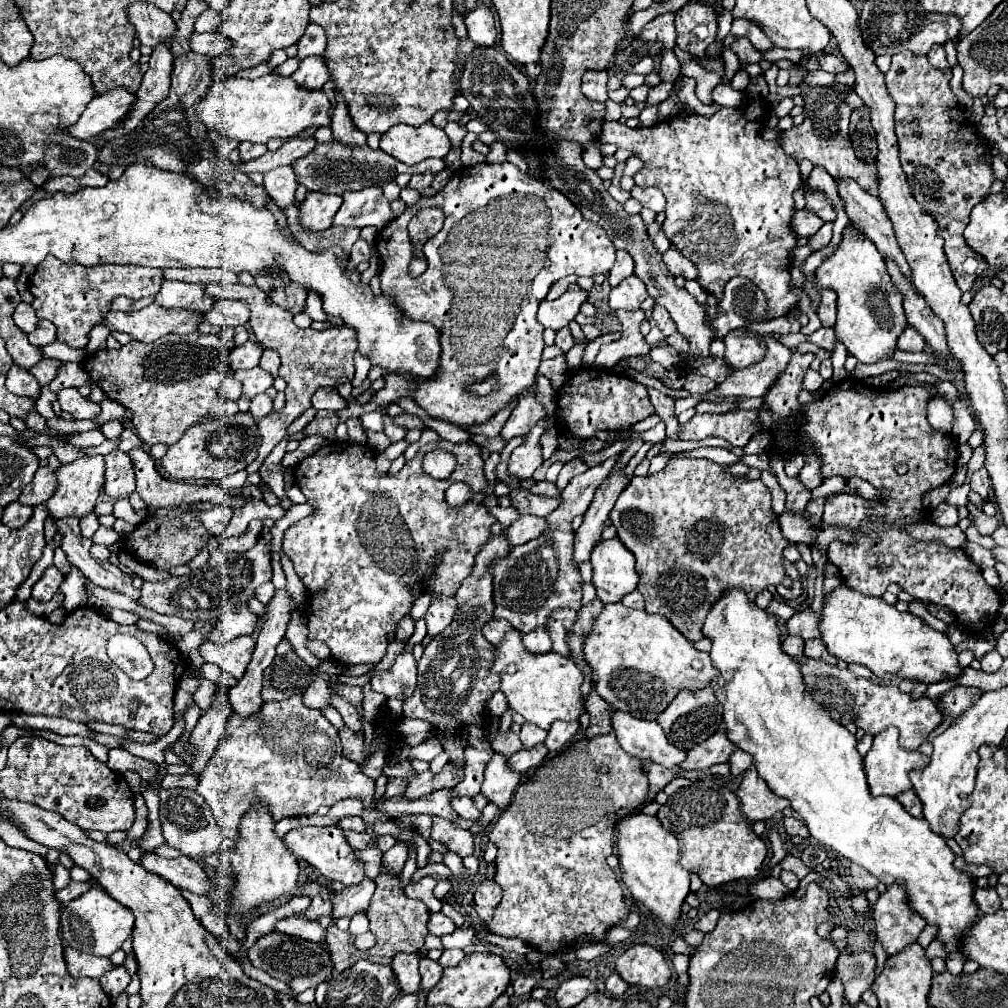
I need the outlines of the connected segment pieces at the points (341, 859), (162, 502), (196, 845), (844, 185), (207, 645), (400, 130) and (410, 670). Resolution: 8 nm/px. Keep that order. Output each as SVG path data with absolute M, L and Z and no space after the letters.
M303 826L293 828L283 836L283 842L291 854L295 854L301 860L307 860L313 864L329 882L343 882L345 886L359 884L365 876L363 868L357 862L357 856L353 848L347 844L345 832L341 826Z
M143 448L131 450L129 452L133 464L135 464L135 476L137 476L137 492L141 494L141 498L147 502L149 510L157 510L157 508L173 508L173 506L181 506L181 504L195 504L195 502L213 502L213 504L227 504L233 510L239 510L243 504L251 502L251 498L245 496L235 496L225 492L221 486L217 484L185 484L185 482L175 482L175 480L167 480L163 478L153 464L153 458L149 456L149 452L145 452Z
M175 788L175 790L159 790L161 796L161 826L163 836L167 844L175 850L179 850L183 856L199 860L205 856L211 856L219 850L219 844L223 842L223 832L217 828L217 820L209 806L205 806L205 800L189 788Z
M853 180L837 182L837 186L839 186L839 196L843 198L843 206L847 210L849 220L855 226L859 226L869 240L873 240L873 244L877 246L877 250L881 252L883 258L893 260L901 268L901 274L907 280L913 280L913 274L909 272L909 264L895 240L893 224L881 204L881 200L877 196L871 196L869 192L865 192Z
M239 636L237 640L231 640L229 644L223 644L223 646L213 644L213 640L207 638L207 642L201 644L199 652L205 662L213 662L223 670L223 678L227 672L229 676L241 680L251 660L253 648L255 648L255 642L251 636Z
M431 122L417 128L397 124L381 136L381 150L413 166L425 158L445 158L451 150L451 142L447 134Z
M399 654L395 664L381 672L373 674L371 688L375 692L385 694L387 698L399 698L407 700L413 694L413 688L417 686L417 662L413 660L413 654Z

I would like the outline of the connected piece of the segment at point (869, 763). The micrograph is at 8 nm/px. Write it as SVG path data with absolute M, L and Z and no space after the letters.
M889 726L885 732L881 732L881 734L875 736L873 746L867 752L867 756L865 756L865 774L867 774L867 782L869 782L869 788L871 788L873 796L885 794L885 796L893 796L895 798L901 792L911 790L913 784L911 784L909 772L911 770L921 770L921 768L927 766L927 756L919 754L917 750L909 752L909 750L901 748L899 742L897 742L897 736L899 736L897 728Z

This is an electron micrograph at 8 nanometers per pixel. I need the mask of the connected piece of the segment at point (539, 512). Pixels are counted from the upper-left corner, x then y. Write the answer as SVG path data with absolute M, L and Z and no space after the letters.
M515 488L511 494L511 500L513 500L513 506L521 512L521 514L535 514L535 516L547 516L549 512L553 512L561 498L545 498L545 496L539 496L539 494L533 494L529 492L527 488Z

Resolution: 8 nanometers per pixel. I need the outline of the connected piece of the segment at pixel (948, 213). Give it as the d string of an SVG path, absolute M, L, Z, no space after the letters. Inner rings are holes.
M911 52L895 54L891 58L891 68L885 74L889 96L897 104L895 132L899 138L899 160L907 174L907 184L913 198L939 224L937 234L945 240L945 256L951 264L951 272L961 292L967 292L989 264L985 264L985 260L965 244L963 230L969 222L969 212L985 198L995 182L995 174L991 164L985 160L989 144L979 134L979 126L965 118L965 112L949 88L949 78L949 70L941 72L929 64L927 56L913 56ZM913 126L921 130L921 136L913 132Z

